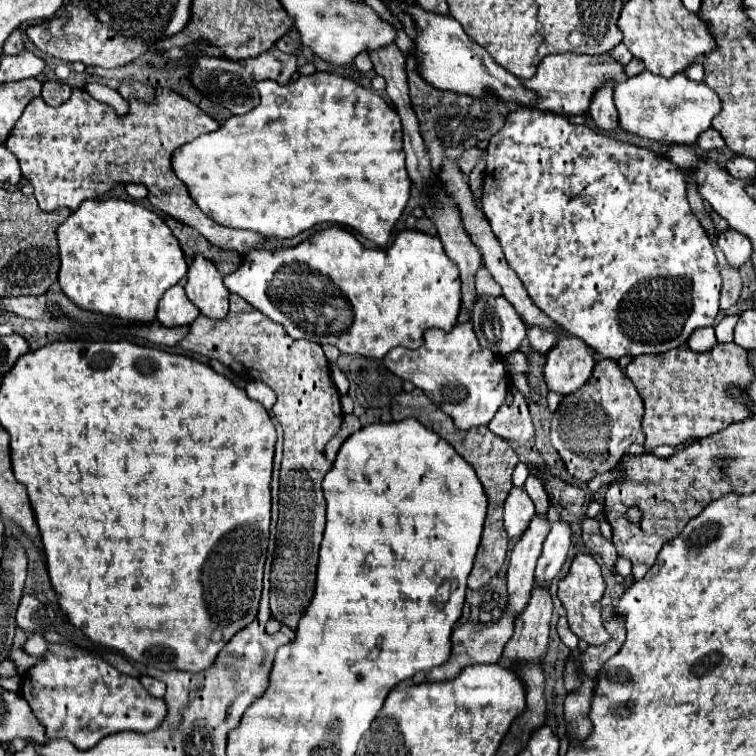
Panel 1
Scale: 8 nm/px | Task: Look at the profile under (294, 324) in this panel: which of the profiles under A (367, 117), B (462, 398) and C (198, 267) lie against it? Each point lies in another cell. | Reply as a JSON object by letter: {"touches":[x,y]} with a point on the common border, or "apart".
{"A":{"touches":[352,231]},"B":{"touches":[422,339]},"C":{"touches":[225,285]}}

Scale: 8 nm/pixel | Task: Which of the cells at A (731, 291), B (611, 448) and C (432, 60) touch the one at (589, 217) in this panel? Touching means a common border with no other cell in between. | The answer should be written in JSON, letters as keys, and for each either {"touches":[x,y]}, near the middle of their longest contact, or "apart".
{"A":{"touches":[717,259]},"B":{"touches":[607,358]},"C":{"touches":[523,105]}}

